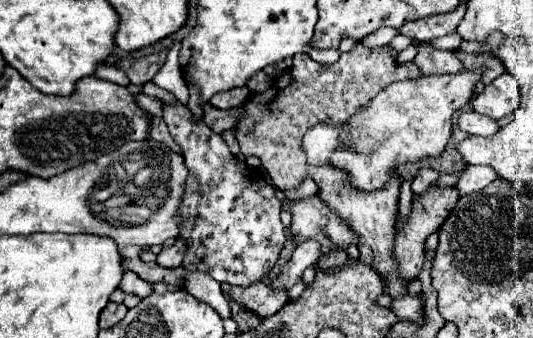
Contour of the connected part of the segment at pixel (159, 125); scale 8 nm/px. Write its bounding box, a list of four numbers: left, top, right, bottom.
[149,118,181,154]

